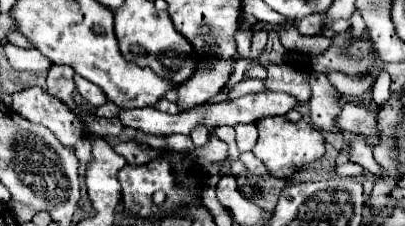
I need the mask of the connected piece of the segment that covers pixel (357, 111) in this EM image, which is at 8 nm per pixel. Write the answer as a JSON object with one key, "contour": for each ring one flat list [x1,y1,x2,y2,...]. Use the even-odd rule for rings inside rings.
{"contour":[[347,101,337,117,337,125,343,131,349,131,369,143,377,143,381,133,377,129,377,115,379,109,375,103,361,103,361,101]]}

